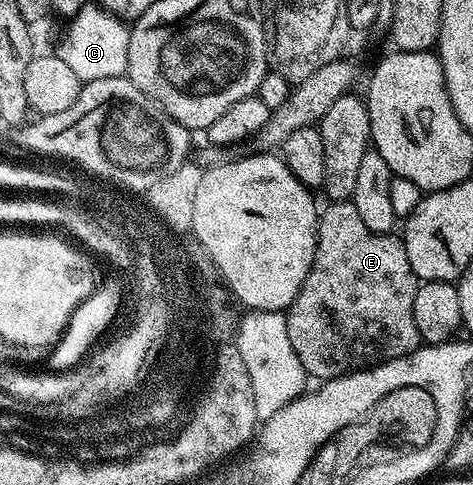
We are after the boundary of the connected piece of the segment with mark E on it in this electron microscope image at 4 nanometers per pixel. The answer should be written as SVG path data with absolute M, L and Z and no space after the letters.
M338 200L327 205L329 208L319 213L316 226L316 253L310 274L306 274L306 282L302 282L302 290L294 298L291 307L291 336L292 342L299 353L299 362L302 362L305 373L309 377L317 376L317 381L333 380L339 376L349 376L351 372L362 372L366 368L377 368L379 364L390 362L394 358L409 356L417 348L421 347L422 341L418 334L418 326L414 322L414 294L418 287L418 281L414 270L410 266L410 258L406 258L403 239L397 238L392 234L381 234L371 232L362 222L358 210L353 206L351 200Z

